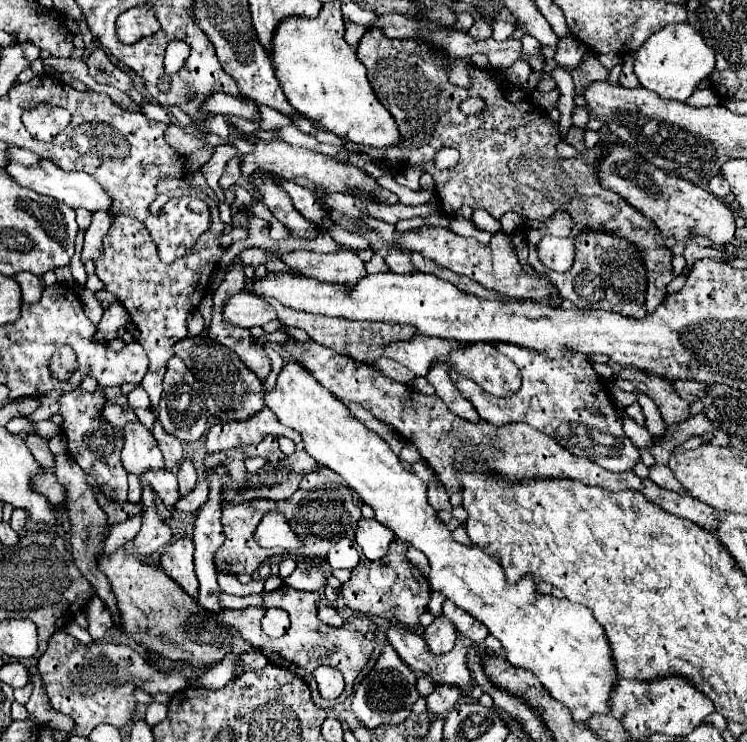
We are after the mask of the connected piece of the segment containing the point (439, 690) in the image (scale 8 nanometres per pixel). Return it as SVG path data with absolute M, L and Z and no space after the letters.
M437 684L435 690L427 696L427 708L433 716L441 716L447 714L459 700L461 700L461 692L457 692L457 688L453 688L453 684Z

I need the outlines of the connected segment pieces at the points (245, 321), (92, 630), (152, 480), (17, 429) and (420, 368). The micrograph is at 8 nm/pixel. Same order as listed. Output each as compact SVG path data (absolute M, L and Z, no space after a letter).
M243 290L241 294L235 294L223 308L223 316L227 322L241 326L241 328L255 328L265 326L271 320L277 320L277 312L271 304L257 298L255 294L249 294Z
M97 596L87 602L85 612L89 616L89 634L93 640L101 640L113 628L113 612L109 612L109 608L105 608Z
M159 468L159 470L149 470L145 472L145 480L151 484L151 488L161 496L163 504L173 510L173 504L179 500L179 492L177 492L177 476L173 472L169 472L167 468Z
M16 417L11 419L5 427L12 434L18 434L23 430L30 434L33 433L34 424L34 422L28 420L26 417Z
M417 334L413 340L385 344L385 358L391 358L417 376L427 376L433 362L441 360L449 366L449 350L457 340L441 340L435 336Z

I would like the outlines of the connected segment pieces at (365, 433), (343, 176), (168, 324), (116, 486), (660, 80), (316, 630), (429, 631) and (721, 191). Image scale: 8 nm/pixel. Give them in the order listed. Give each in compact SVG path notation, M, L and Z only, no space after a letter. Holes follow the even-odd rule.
M289 360L273 390L263 392L263 400L273 410L281 424L297 430L303 436L305 450L319 462L337 472L365 504L375 510L375 518L391 528L395 536L421 550L431 564L431 590L441 592L459 608L483 622L489 632L503 642L507 660L533 672L539 682L573 710L574 720L585 722L593 712L607 714L607 698L617 680L617 670L611 660L611 650L603 628L593 618L591 610L559 600L555 596L537 594L533 576L523 576L517 584L505 580L505 572L497 558L475 544L461 544L427 502L425 482L401 466L399 456L381 436L365 428L349 408L323 388L307 368Z
M231 124L231 128L235 130L235 138L243 138L243 140L249 140L253 144L253 150L249 154L245 154L245 160L243 160L243 174L249 176L253 174L257 168L265 168L273 174L279 174L281 178L287 178L287 180L293 180L305 188L309 188L311 192L315 190L325 190L325 192L347 192L347 188L351 190L361 190L361 192L367 192L367 194L373 194L377 196L381 202L385 204L395 204L397 202L397 196L385 188L381 188L371 176L367 176L363 170L355 168L355 166L347 166L347 164L341 164L339 160L335 158L329 158L329 156L323 156L323 154L317 154L313 150L307 150L307 148L295 148L283 140L263 140L259 136L253 136L253 134L245 134L241 132L235 124Z
M117 216L103 238L105 256L95 260L95 274L105 284L105 290L113 292L129 312L131 320L139 328L139 342L149 356L149 370L141 382L151 398L151 408L157 410L161 398L161 380L165 366L173 356L173 344L187 336L187 314L193 312L201 298L207 294L209 276L217 270L219 260L225 256L227 246L221 244L221 236L201 236L195 250L173 264L163 264L157 256L157 248L143 230L143 224L131 216ZM135 236L139 238L135 244Z
M97 388L93 394L71 390L59 398L59 412L63 416L63 434L69 442L71 458L87 472L93 474L103 494L109 500L125 502L127 500L127 472L121 464L121 448L123 448L123 430L105 422L97 412L105 404L105 394Z
M689 24L665 26L661 32L649 36L635 54L635 76L639 78L641 86L653 90L663 100L687 102L687 98L697 90L697 84L705 80L713 72L713 68L713 50Z
M281 586L273 592L263 592L263 606L275 606L275 608L283 608L289 612L291 618L291 626L289 630L283 634L283 638L269 638L267 634L263 634L259 620L263 616L263 606L249 606L249 608L241 608L241 610L221 610L219 616L221 620L229 622L233 628L237 628L243 636L243 640L247 640L253 648L257 648L259 652L263 652L271 664L277 664L281 668L287 668L289 672L297 674L299 678L311 680L313 678L313 670L317 666L333 666L337 670L341 670L343 678L345 678L345 690L339 698L335 700L323 700L319 694L311 694L313 700L317 702L317 706L321 708L329 708L335 706L339 702L343 702L351 690L353 690L353 682L359 674L359 670L367 664L369 656L371 656L371 640L373 640L373 624L365 618L351 618L347 620L341 628L331 628L327 624L323 624L317 618L317 604L319 604L319 594L317 592L307 592L307 590L295 590L291 586Z
M445 614L435 616L433 624L425 628L425 642L433 654L449 652L455 644L455 626Z
M717 174L717 176L713 176L713 180L709 180L709 190L717 196L717 198L721 198L723 200L723 196L727 196L729 192L731 192L731 188L729 188L729 182L721 176L721 174Z

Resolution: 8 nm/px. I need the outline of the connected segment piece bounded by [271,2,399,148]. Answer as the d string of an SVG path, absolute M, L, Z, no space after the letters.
M327 2L323 4L317 18L303 18L303 16L289 16L281 20L281 24L275 28L273 40L271 40L271 62L275 68L275 76L285 92L285 98L289 104L303 114L309 120L317 120L325 130L341 136L343 140L351 140L365 146L389 146L397 144L397 124L389 112L381 106L381 102L375 98L373 88L367 80L365 66L355 56L355 50L343 40L345 28L343 28L343 16L341 16L341 4L339 2Z

